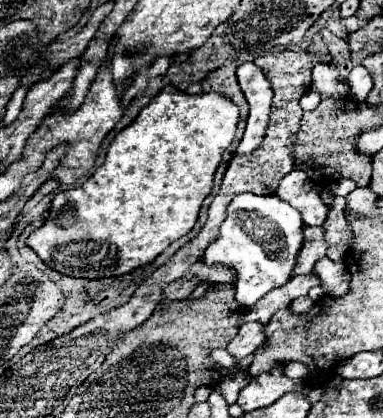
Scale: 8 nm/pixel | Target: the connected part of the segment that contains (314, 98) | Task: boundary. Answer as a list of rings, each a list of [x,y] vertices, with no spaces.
[[[308,90],[304,96],[302,96],[302,100],[300,100],[300,106],[302,106],[302,110],[314,110],[318,104],[320,104],[320,94],[316,92],[316,90]]]

